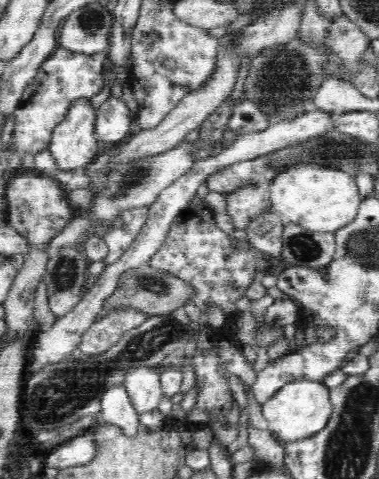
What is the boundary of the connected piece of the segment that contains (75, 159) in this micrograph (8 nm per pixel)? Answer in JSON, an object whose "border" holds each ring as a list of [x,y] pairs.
{"border":[[[89,97],[75,100],[70,105],[70,111],[67,112],[65,119],[55,126],[48,149],[55,158],[59,171],[73,172],[79,167],[85,168],[95,160],[97,153],[99,153],[102,143],[96,137],[95,133],[97,109],[93,108],[93,104],[89,101]]]}

